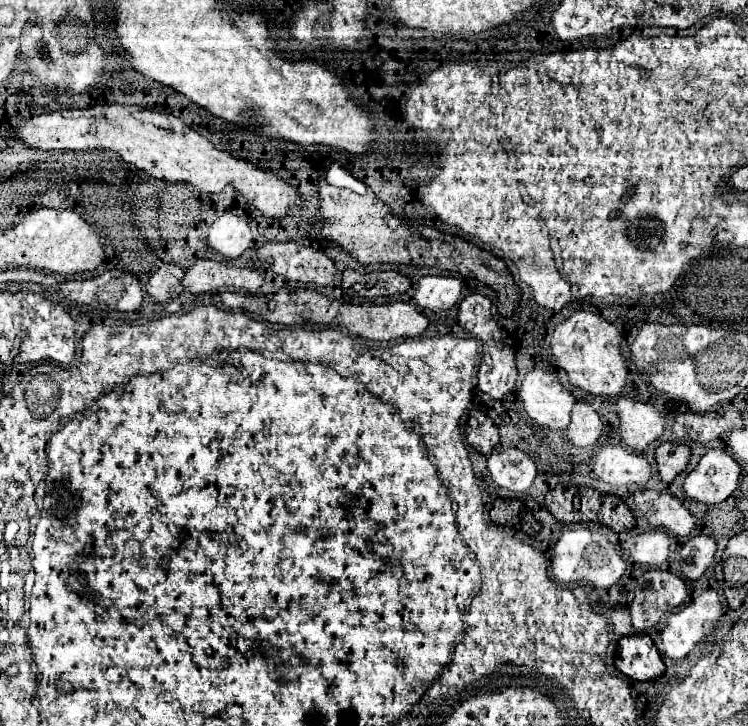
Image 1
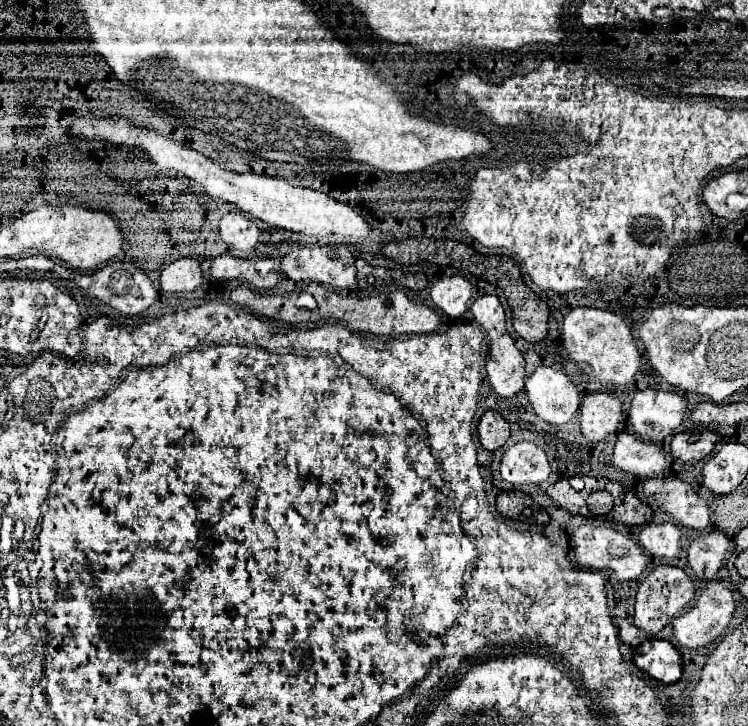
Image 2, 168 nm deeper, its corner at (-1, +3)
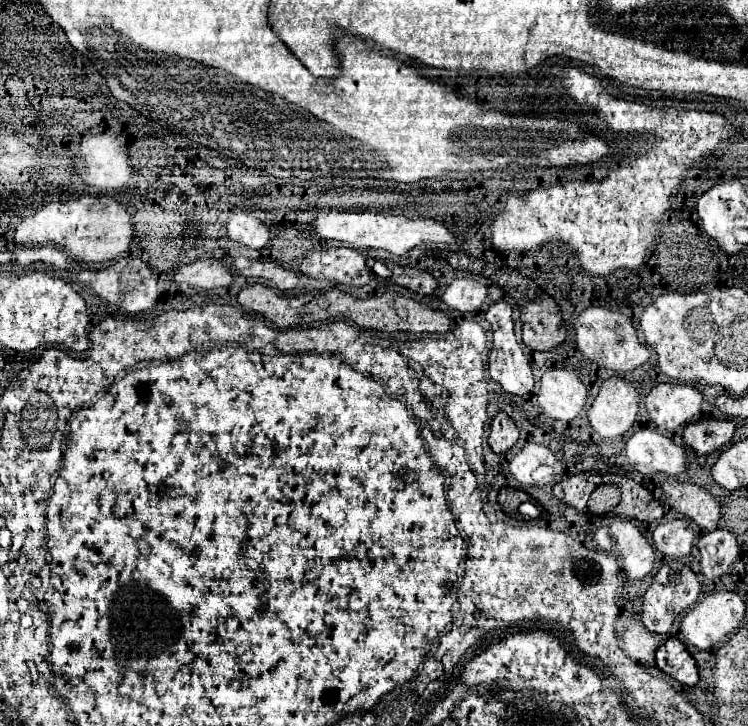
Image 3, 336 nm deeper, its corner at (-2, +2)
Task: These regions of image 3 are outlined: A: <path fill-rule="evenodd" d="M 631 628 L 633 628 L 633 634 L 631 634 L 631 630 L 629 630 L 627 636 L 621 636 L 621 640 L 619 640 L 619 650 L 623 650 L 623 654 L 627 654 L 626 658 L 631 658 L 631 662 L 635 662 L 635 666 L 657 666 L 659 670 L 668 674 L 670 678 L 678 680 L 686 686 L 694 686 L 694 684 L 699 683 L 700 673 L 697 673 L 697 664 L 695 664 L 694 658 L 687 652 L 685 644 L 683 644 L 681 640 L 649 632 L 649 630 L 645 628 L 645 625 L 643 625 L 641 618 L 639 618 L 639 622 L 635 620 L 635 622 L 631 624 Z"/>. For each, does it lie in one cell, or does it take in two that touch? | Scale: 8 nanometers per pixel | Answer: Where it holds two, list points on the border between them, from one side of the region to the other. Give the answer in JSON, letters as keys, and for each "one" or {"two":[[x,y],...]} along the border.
{"A":{"two":[[668,636],[655,651],[656,665]]}}

